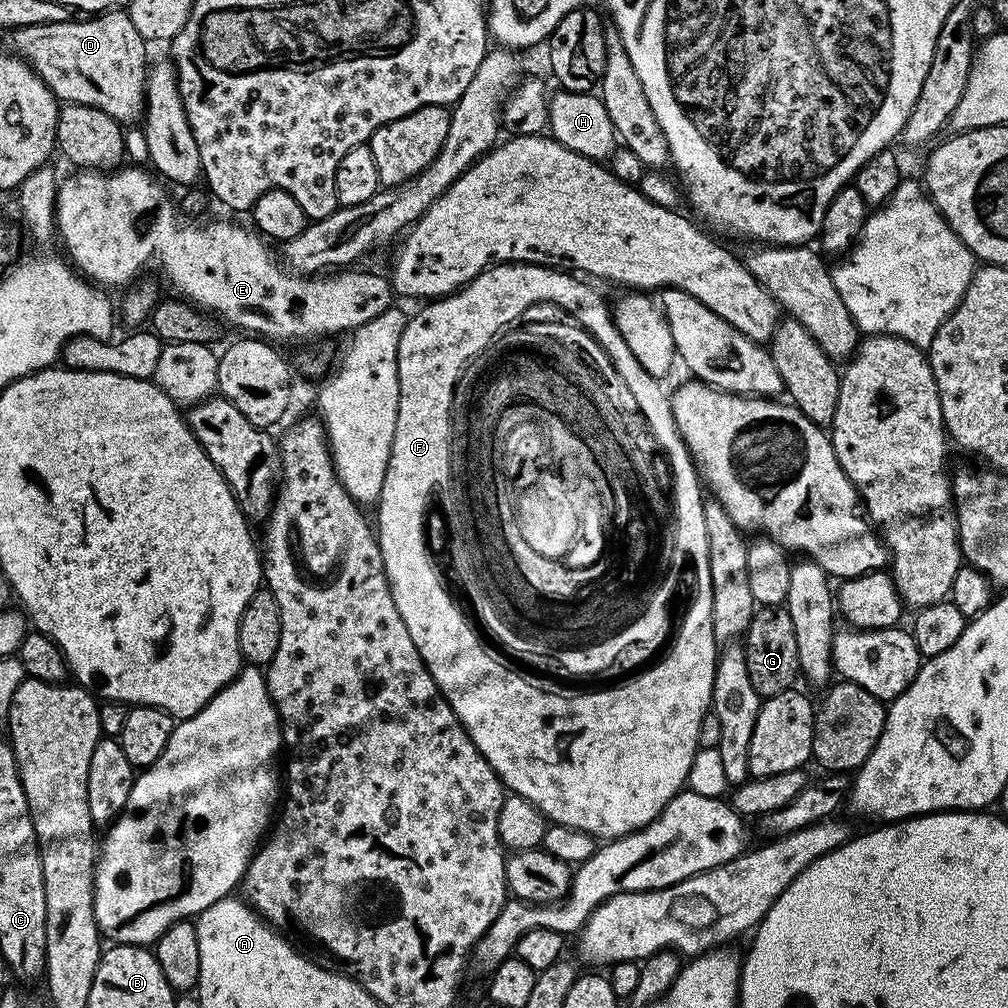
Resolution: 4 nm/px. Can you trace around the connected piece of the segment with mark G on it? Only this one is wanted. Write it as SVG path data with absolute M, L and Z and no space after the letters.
M760 606L752 614L748 631L742 637L746 654L746 670L750 670L750 682L761 698L782 694L793 687L800 676L798 645L794 643L794 626L784 606Z

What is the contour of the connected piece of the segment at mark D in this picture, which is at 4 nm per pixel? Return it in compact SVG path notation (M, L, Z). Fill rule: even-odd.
M109 10L107 12L89 15L87 18L76 19L80 20L63 20L63 18L57 18L46 24L26 24L23 28L11 29L11 51L19 56L20 59L25 60L25 62L40 75L44 85L56 95L57 101L63 102L64 104L81 104L82 106L97 108L106 114L110 114L110 118L119 120L121 125L135 125L144 114L144 84L148 81L148 69L150 64L150 59L148 60L149 45L142 38L142 34L138 34L138 30L134 30L134 22L130 22L127 11Z

